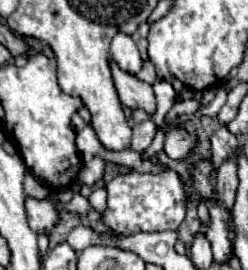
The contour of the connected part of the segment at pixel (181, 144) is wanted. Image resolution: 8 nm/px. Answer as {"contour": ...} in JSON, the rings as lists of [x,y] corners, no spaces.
{"contour":[[[168,122],[168,136],[164,142],[164,152],[170,158],[186,158],[188,150],[194,146],[194,142],[196,142],[196,138],[192,134],[188,134],[182,128],[174,128]]]}

